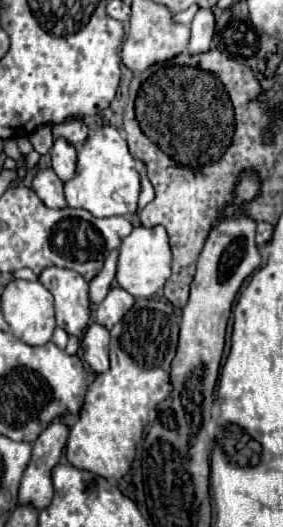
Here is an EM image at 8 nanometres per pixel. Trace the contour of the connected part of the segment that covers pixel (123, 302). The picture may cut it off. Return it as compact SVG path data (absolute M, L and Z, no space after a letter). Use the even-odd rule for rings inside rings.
M115 286L109 290L107 298L97 306L95 320L111 328L115 322L119 322L119 318L123 318L123 314L133 306L133 302L135 298L127 290L123 290L121 286Z

